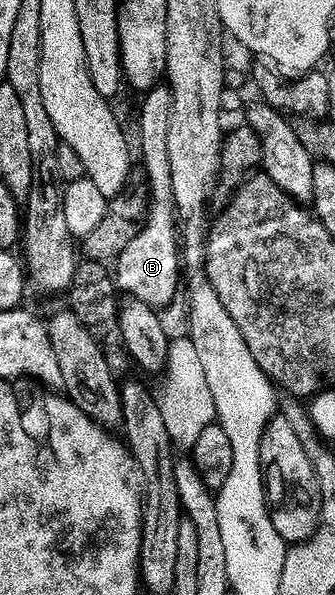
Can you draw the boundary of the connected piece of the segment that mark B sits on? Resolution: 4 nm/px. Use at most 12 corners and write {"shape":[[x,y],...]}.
{"shape":[[144,90],[137,133],[147,208],[115,259],[122,294],[177,293],[179,233],[167,159],[171,91]]}

